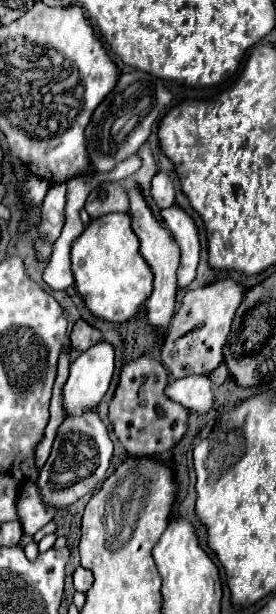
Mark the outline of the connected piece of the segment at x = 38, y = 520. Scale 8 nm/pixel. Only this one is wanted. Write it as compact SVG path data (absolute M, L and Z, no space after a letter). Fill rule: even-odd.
M26 483L26 487L20 493L20 499L16 503L18 509L18 521L22 525L24 535L34 535L38 529L42 529L48 521L54 519L54 509L46 509L42 505L42 499L38 497L38 489L34 483Z

